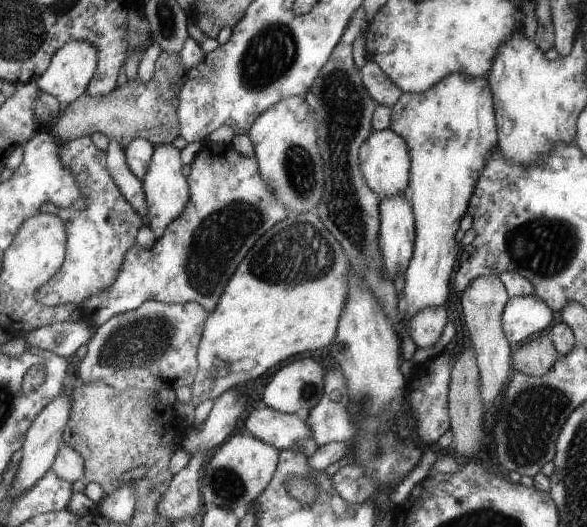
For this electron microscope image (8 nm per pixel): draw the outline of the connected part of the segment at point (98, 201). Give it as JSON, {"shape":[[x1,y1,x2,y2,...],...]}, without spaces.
{"shape":[[81,136,68,142,61,142,61,145,62,162,74,173,84,196,88,199,88,206,84,210,74,210,73,208,67,210,50,203,40,207,41,212,60,217,67,225,67,255,66,261,57,275,37,291,37,299,49,307,68,303,74,303,80,307,86,299,92,298,92,295,97,295,116,281,124,263,124,255,136,243,137,232,146,221,128,202,127,197,113,179,113,175,107,166,107,153,98,148,89,136]]}

